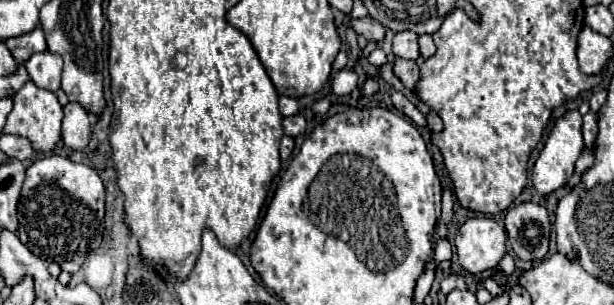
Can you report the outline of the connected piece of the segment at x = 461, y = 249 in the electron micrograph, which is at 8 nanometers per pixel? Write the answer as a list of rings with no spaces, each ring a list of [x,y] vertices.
[[[471,218],[455,236],[459,264],[471,274],[495,268],[505,254],[505,242],[505,228],[499,222],[493,218]]]

